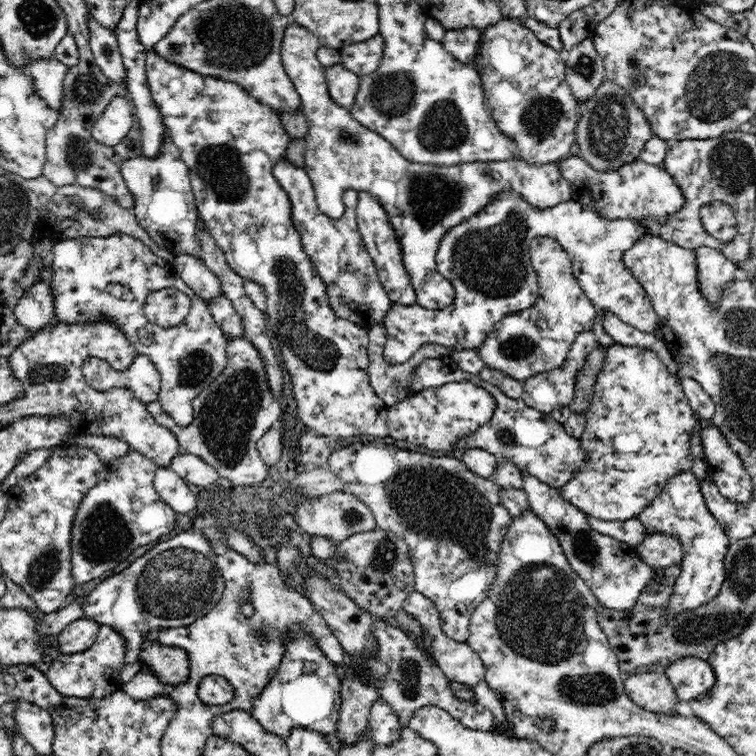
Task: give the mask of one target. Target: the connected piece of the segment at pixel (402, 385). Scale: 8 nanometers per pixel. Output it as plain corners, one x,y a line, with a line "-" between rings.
383,323
374,324
374,326
370,327
368,329
368,336
369,344
367,348
367,371
369,374
369,379
374,392
377,393
378,398
382,400
382,402
386,404
388,408
402,402
403,400
406,400
409,397
410,374
414,372
414,368
416,368
416,366
422,364
422,361
426,359
438,358
447,355
452,356
454,353
452,349
440,345
426,343
412,355
412,358
406,360
406,362
402,362
402,364
390,364
389,361
385,360
385,356
382,353
387,341
387,332

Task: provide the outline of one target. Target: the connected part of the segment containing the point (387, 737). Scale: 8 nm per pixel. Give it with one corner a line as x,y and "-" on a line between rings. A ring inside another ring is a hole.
382,697
372,706
369,713
368,731
377,746
391,744
399,736
400,724
397,716

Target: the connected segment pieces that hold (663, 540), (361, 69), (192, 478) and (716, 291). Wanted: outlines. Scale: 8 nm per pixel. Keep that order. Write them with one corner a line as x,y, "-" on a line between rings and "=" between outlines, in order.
648,534
636,547
638,555
654,570
680,565
683,559
682,543
672,535
=
376,34
364,42
349,44
339,49
341,65
354,74
368,76
375,72
382,62
383,40
=
178,453
171,460
170,467
196,490
216,482
221,477
200,456
194,456
190,453
=
698,247
697,276
700,278
700,289
709,298
710,305
718,306
722,290
730,280
734,280
736,265
728,260
721,251
710,247

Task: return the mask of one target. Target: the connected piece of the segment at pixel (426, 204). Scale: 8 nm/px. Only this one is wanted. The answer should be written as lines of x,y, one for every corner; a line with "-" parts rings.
294,20
289,22
289,26
286,27
284,31
284,38
282,39
281,44
281,59
283,67
287,72
287,75
290,77
290,80
293,81
295,88
297,89
297,93
300,95
301,100
301,110
306,115
306,119
308,120
308,132
305,135
305,163
304,169
306,173
310,176
310,181
314,186
314,193
317,194
317,202
318,207
320,210
325,213
326,216
330,216
333,218
338,219
343,215
345,212
345,204
343,195
346,193
346,190
353,189
358,192
365,191
370,193
372,197
378,202
380,205
386,208
390,208
390,210
385,210
388,212
389,220
393,222
394,226
394,233
398,234
398,238
401,240
401,249
404,253
404,263
406,272
409,273
409,277
411,278
411,284
415,288
416,292
416,303
417,305
421,305
423,308
430,309
430,310
443,310
446,306
452,304
455,298
455,290
452,286
452,283
445,277
442,276
437,271
437,262
435,261
435,256
437,255
437,250
439,245
442,242
442,238
446,236
446,232
450,232
450,228
456,228
458,224
464,224
468,218
471,216
477,215
478,211
484,210
486,206
490,206
492,204
492,200
496,198
496,194
501,195
502,192
513,192
516,196
520,196
523,200
526,200
528,204
530,204
534,208
540,208
541,210
546,210
548,208
554,208
554,206
558,206
558,204
562,204
564,202
569,202
571,200
571,187
569,186
568,182
563,179
562,174
559,172
558,165
554,164
546,164
546,165
534,165
528,164
524,160
521,159
511,159
506,161
499,161
499,162
480,162
480,163
465,163
460,165
420,165
418,163
410,162
390,144
385,138
382,138
379,134
372,130
368,130
365,126
362,126
358,120
353,117
350,109
342,108
338,106
332,99
329,93
329,88
325,79
325,66
320,64
320,61
317,59
316,50
320,48
320,43
318,42
318,37
314,35
314,33
306,30
306,28
297,25
294,23

